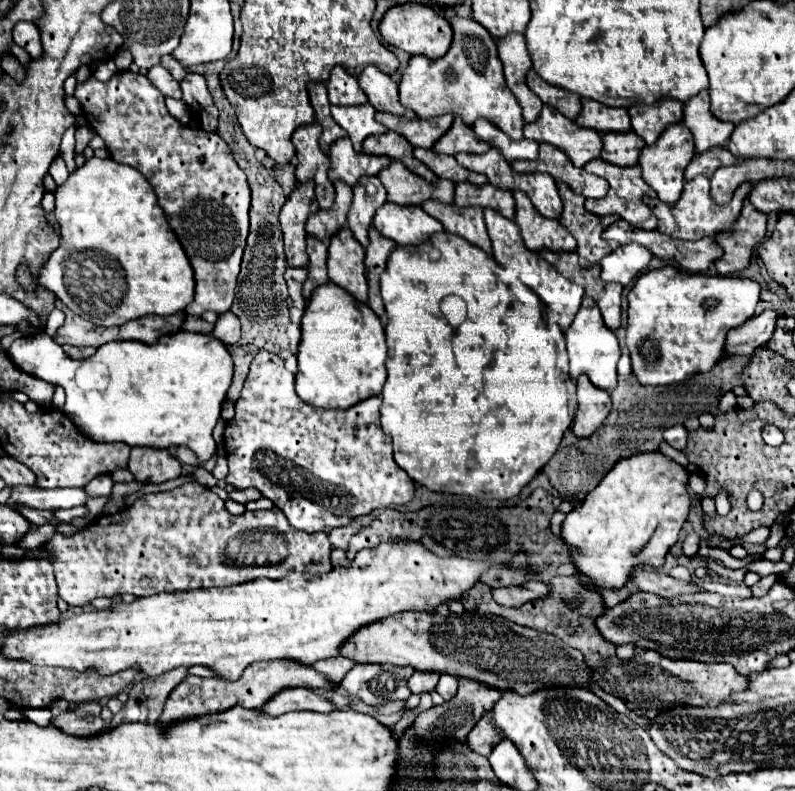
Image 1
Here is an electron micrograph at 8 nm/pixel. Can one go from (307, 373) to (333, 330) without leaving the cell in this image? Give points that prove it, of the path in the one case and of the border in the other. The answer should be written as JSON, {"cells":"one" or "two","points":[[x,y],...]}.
{"cells":"one","points":[[326,352]]}

